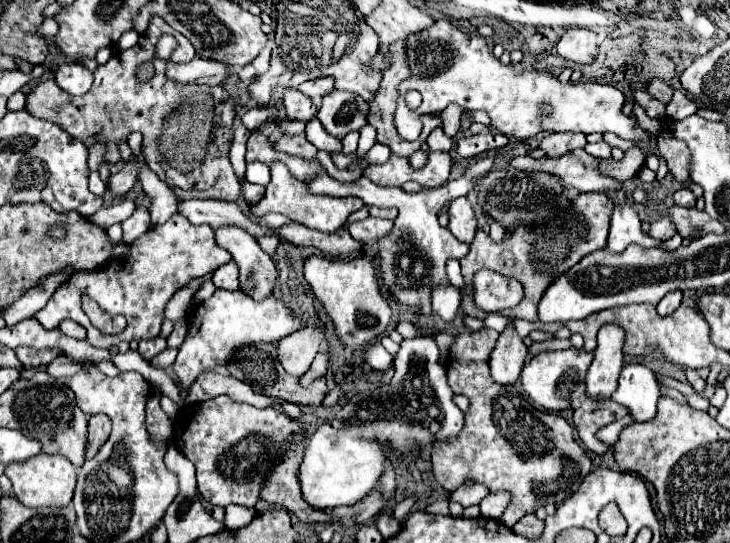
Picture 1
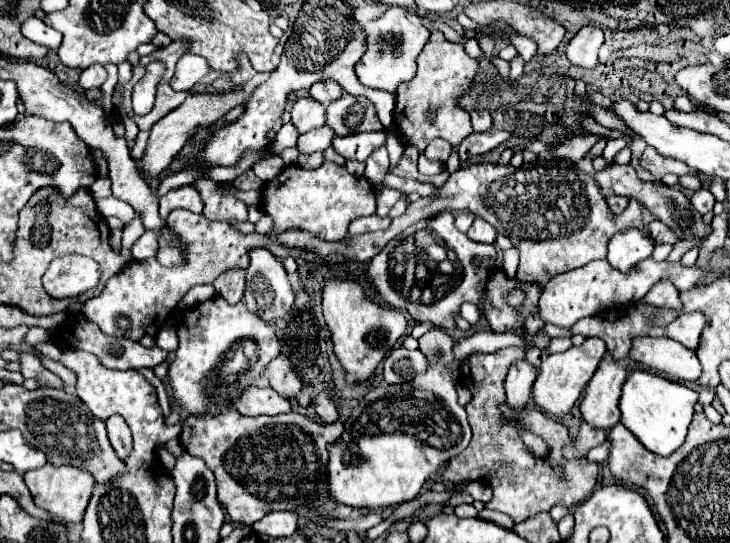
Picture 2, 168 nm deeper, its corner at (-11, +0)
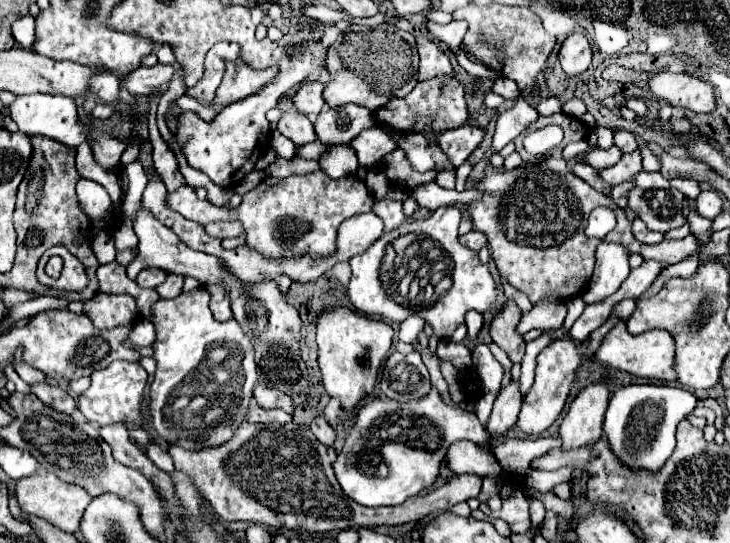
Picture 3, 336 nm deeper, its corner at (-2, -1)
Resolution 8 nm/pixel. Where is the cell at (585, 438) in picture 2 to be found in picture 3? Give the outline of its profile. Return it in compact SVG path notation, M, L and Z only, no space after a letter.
M494 438L492 452L504 470L526 470L530 460L546 454L552 448L560 448L560 438Z

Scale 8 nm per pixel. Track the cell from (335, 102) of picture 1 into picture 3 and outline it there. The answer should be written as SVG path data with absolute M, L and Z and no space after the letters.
M346 104L338 108L326 108L320 112L314 130L322 144L342 144L354 140L362 130L372 128L374 118L372 112L364 106Z

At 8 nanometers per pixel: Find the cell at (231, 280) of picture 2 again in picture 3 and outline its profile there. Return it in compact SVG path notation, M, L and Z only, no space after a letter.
M218 284L216 286L206 286L212 300L210 300L210 310L214 314L214 318L218 322L226 322L232 318L232 310L230 310L230 298L224 294L224 288L220 288Z

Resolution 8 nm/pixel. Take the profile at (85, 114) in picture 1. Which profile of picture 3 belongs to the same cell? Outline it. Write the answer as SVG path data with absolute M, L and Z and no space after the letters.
M212 222L206 226L206 232L214 238L224 240L224 238L236 238L236 236L244 234L244 228L238 222Z

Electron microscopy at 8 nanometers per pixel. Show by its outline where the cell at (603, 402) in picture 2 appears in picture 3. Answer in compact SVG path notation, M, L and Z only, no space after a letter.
M590 384L570 402L568 414L560 424L562 450L586 448L602 438L608 396L606 384Z

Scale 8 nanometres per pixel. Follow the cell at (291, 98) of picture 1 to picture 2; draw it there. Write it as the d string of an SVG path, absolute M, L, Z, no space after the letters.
M301 97L291 109L291 121L299 133L317 129L325 123L325 107L321 103L315 103L315 99Z

